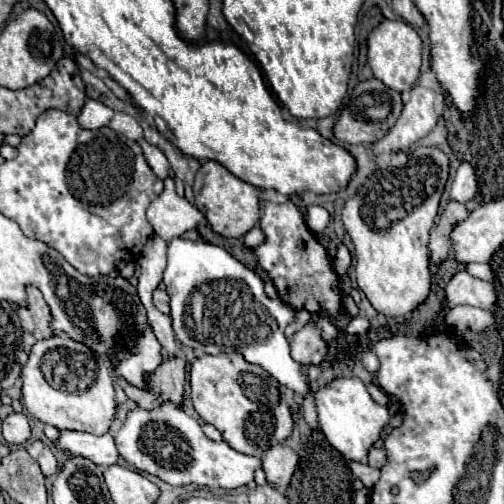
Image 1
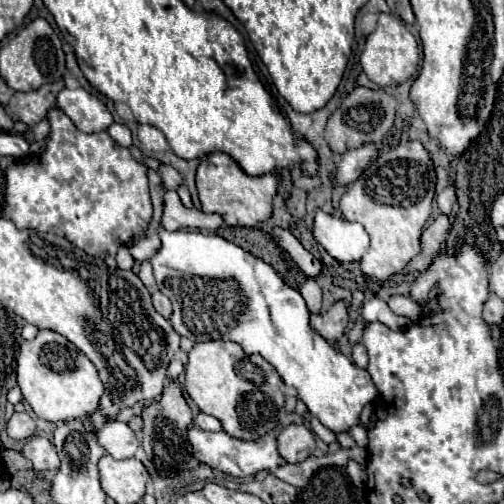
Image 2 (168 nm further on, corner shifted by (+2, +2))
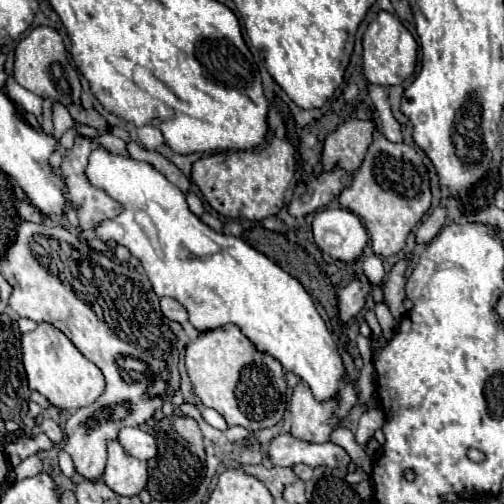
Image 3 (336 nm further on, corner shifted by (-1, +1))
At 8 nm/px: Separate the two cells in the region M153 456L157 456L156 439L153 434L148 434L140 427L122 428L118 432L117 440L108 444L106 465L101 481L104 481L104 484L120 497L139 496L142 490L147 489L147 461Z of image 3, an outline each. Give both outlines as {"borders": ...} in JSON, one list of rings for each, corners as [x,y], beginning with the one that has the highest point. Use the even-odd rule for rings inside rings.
{"borders":[[[[125,427],[120,429],[117,441],[124,451],[138,458],[138,460],[148,461],[153,456],[157,456],[156,439],[153,434],[142,430],[140,427]]],[[[117,440],[109,442],[101,481],[120,497],[130,498],[147,489],[147,480],[147,461],[130,456]]]]}

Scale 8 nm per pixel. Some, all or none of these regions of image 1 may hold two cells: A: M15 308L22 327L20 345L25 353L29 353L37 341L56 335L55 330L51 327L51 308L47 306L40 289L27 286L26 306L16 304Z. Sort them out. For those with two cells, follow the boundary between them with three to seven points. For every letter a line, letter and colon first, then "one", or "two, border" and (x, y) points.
A: one

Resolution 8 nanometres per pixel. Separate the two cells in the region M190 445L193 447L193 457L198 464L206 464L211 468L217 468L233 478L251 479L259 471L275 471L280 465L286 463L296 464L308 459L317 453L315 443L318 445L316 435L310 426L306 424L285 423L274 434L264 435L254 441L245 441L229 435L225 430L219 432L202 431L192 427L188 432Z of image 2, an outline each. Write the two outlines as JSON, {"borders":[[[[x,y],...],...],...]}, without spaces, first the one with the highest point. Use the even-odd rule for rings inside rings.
{"borders":[[[[285,423],[277,431],[278,451],[286,463],[296,464],[308,459],[317,453],[315,443],[318,445],[316,435],[306,424]]],[[[192,427],[188,432],[190,445],[193,447],[193,457],[198,464],[206,464],[217,468],[233,478],[251,479],[259,471],[275,471],[280,465],[285,464],[285,459],[278,451],[276,433],[264,435],[254,441],[245,441],[229,435],[225,430],[219,432],[202,431]]]]}

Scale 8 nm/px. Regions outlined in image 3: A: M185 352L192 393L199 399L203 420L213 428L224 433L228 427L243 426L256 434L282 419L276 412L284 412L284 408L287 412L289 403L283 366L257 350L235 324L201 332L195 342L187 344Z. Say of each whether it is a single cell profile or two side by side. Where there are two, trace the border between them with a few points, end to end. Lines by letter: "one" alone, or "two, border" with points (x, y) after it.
A: two, border (200, 406), (212, 407), (228, 426)

